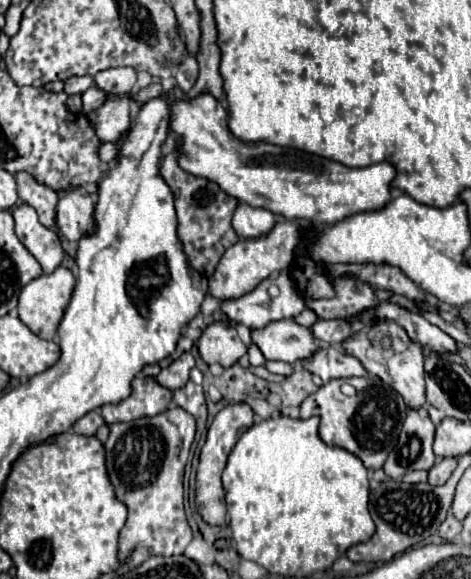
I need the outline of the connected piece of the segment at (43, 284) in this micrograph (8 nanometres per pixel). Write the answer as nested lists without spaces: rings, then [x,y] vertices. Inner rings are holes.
[[[59,266],[55,268],[51,274],[41,274],[39,278],[31,280],[21,296],[19,296],[19,318],[23,320],[23,324],[35,332],[39,338],[45,338],[45,340],[53,340],[55,338],[55,332],[57,332],[57,326],[63,318],[63,312],[71,300],[71,292],[73,292],[73,286],[75,286],[75,278],[73,274]]]

